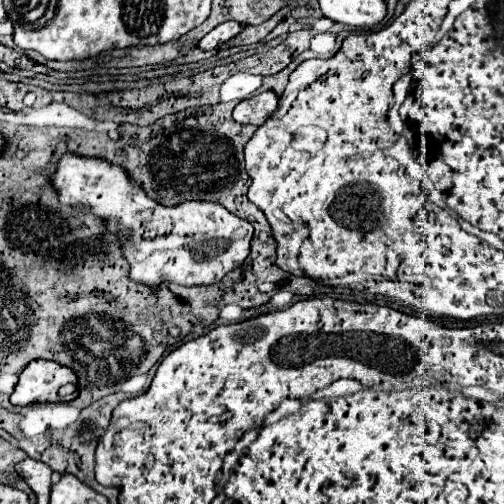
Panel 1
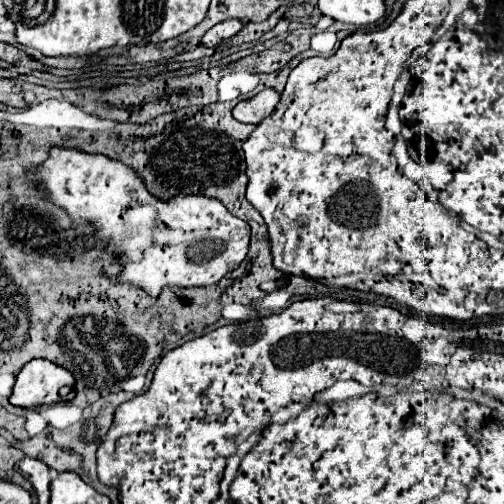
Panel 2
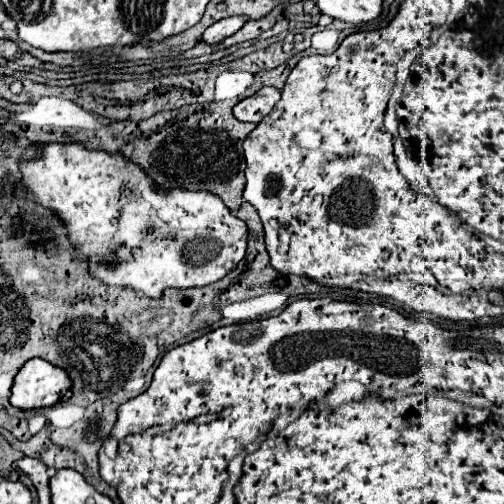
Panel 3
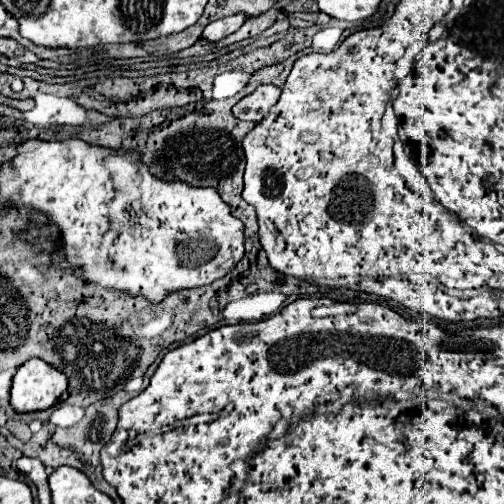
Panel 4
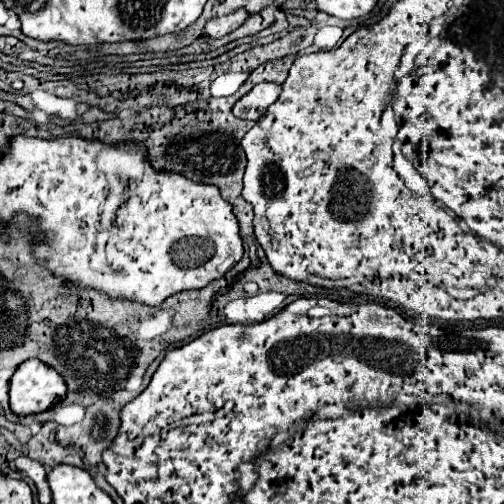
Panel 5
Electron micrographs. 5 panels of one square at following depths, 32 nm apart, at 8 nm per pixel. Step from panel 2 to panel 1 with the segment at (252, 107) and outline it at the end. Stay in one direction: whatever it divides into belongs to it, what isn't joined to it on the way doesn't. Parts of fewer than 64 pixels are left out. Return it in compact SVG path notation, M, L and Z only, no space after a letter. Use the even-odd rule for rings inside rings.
M266 90L266 92L260 92L260 94L248 98L248 100L242 100L234 108L234 118L240 124L260 126L276 110L276 104L278 104L278 94L272 90Z

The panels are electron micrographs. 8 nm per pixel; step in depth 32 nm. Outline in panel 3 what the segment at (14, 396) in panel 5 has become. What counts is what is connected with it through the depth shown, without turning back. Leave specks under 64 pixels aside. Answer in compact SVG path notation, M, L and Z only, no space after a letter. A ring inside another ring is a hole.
M32 358L14 378L10 404L18 410L54 406L66 398L66 390L70 390L70 378L64 370L42 358Z

